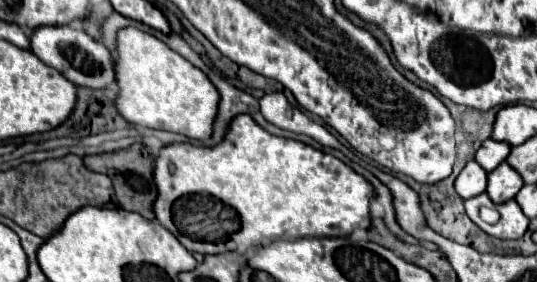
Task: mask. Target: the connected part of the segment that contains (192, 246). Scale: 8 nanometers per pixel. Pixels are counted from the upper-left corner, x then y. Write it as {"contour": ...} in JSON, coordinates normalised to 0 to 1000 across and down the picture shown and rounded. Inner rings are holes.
{"contour":[[[447,404],[432,433],[432,461],[417,504],[399,525],[358,511],[317,511],[302,525],[287,582],[287,638],[294,660],[294,702],[287,716],[294,787],[317,816],[346,887],[372,901],[458,901],[518,844],[622,844],[652,837],[659,809],[689,816],[689,716],[700,695],[696,660],[626,553],[603,546],[555,496],[503,482],[503,468],[484,454],[462,404]]]}

